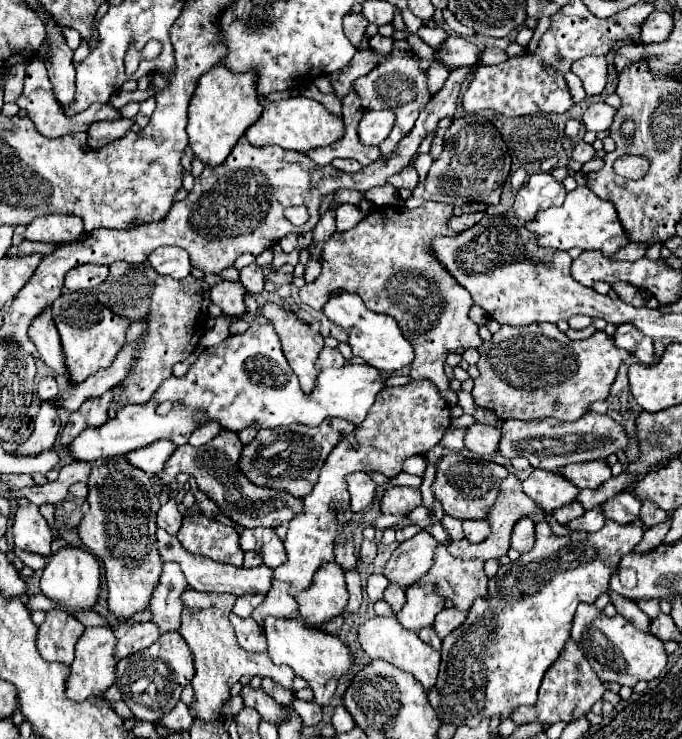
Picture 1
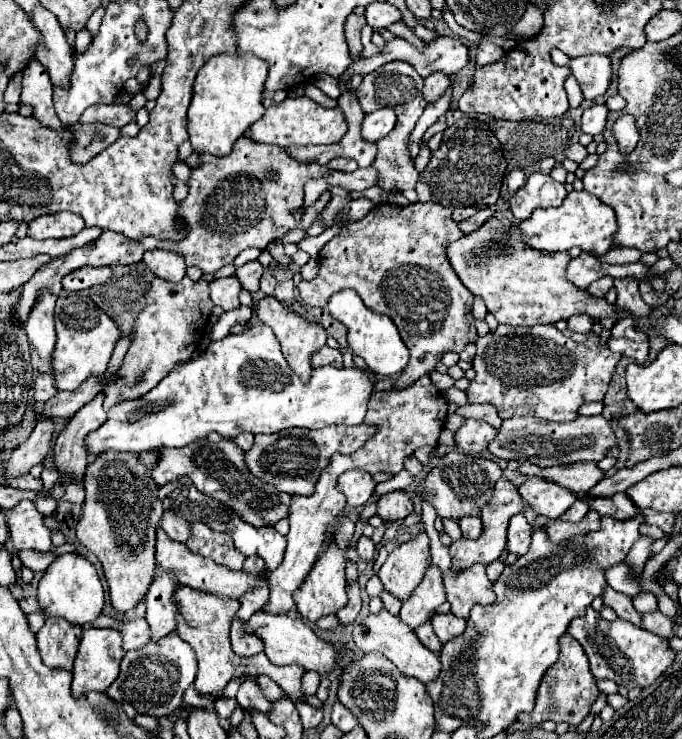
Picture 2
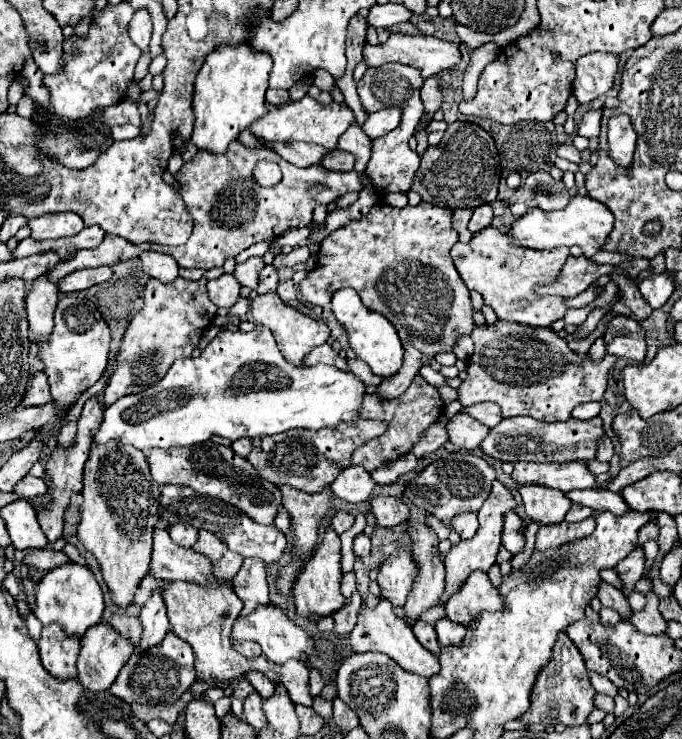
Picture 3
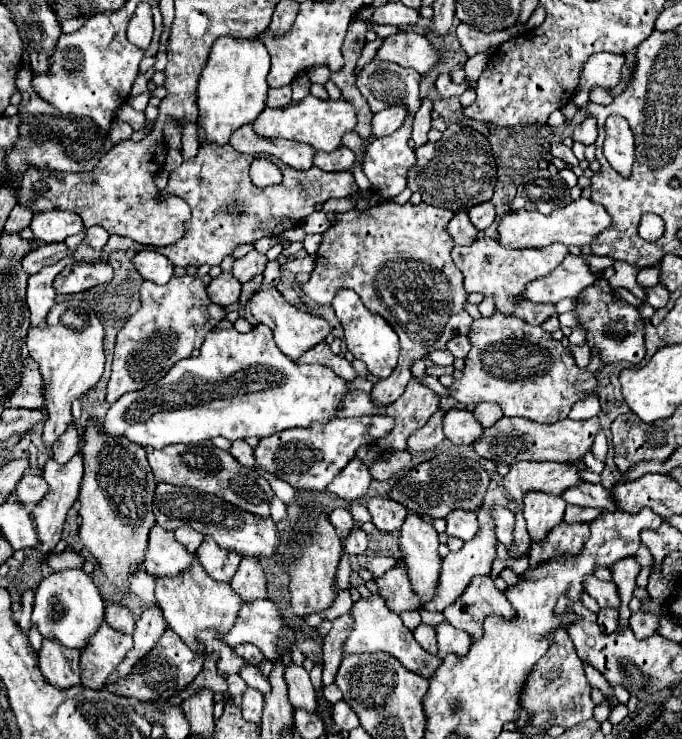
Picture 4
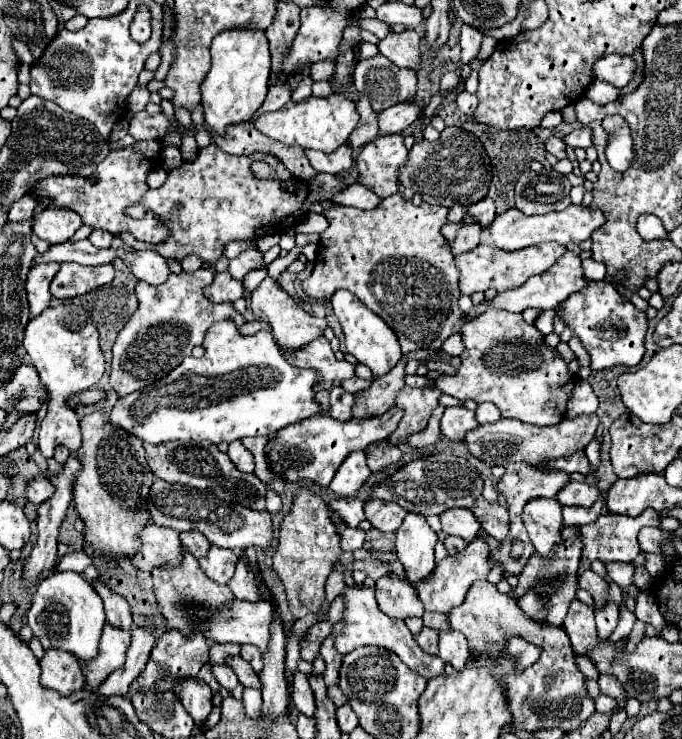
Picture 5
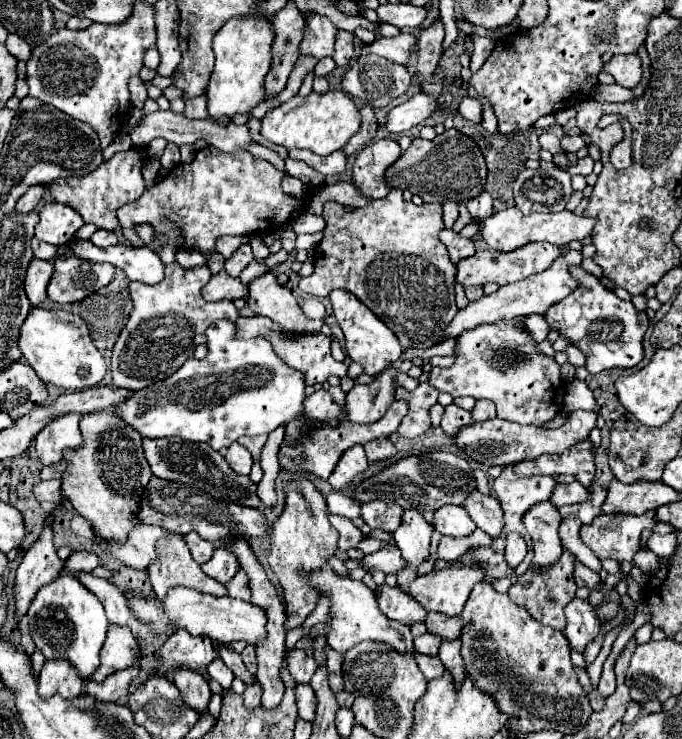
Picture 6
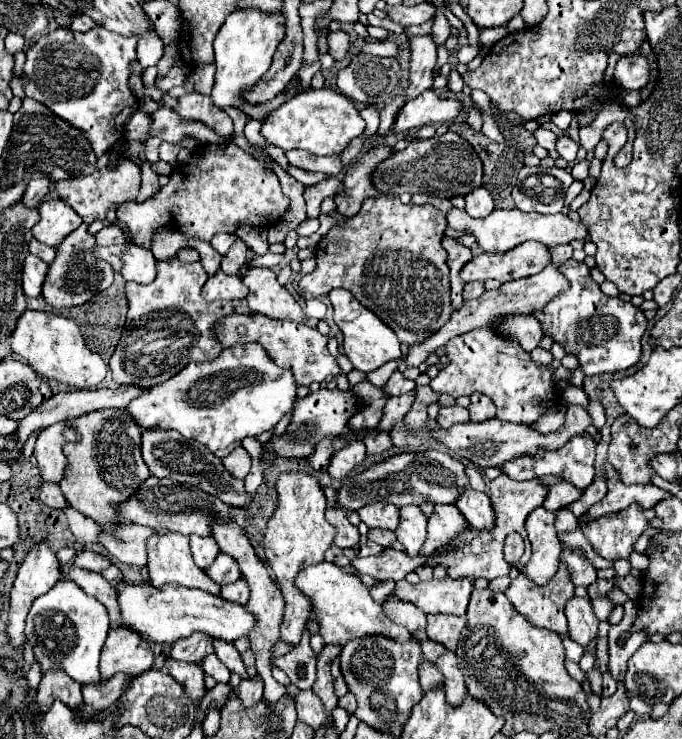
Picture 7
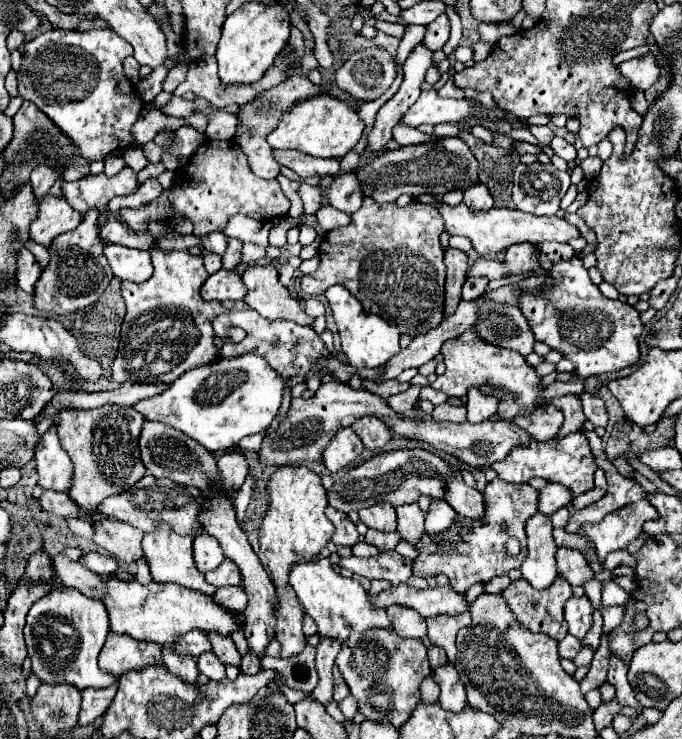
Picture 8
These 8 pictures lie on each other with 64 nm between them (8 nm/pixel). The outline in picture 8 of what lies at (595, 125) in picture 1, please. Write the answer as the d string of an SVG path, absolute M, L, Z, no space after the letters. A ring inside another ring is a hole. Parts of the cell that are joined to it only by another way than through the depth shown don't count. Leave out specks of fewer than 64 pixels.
M554 136L554 138L552 138L550 148L552 148L552 152L554 152L556 156L564 158L566 162L574 162L574 160L576 160L576 148L570 146L570 144L568 144L564 138L560 138L560 136Z

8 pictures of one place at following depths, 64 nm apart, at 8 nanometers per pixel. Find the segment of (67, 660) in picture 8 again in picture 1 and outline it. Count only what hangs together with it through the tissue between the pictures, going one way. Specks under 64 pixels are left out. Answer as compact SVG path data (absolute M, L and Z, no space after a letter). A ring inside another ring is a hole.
M62 548L60 552L52 554L44 574L40 578L40 590L50 600L58 602L66 612L78 614L82 610L92 608L100 596L100 566L96 558L80 548Z

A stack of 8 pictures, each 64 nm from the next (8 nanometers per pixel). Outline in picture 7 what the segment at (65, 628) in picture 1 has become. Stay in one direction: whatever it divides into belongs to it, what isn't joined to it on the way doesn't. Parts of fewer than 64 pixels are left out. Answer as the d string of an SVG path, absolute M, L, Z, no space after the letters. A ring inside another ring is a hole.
M52 670L42 676L34 704L38 712L46 712L56 700L68 704L68 708L78 708L82 704L82 686L68 678L64 670Z

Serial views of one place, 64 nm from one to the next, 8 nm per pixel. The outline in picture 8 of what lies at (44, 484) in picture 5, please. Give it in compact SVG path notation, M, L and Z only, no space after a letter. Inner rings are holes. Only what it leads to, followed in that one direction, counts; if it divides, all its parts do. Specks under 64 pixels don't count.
M42 492L42 498L40 498L40 506L50 512L50 514L56 514L60 518L68 518L68 516L78 516L80 514L80 508L76 506L76 502L66 496L66 492Z

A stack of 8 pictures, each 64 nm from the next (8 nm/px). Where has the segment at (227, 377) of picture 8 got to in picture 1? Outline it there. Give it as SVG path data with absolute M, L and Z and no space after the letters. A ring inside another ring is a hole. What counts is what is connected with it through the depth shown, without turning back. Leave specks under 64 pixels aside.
M254 322L244 334L228 336L220 344L206 348L182 378L176 380L176 376L170 376L164 380L164 384L160 384L160 392L148 404L118 408L116 416L106 424L86 428L72 442L70 454L76 460L98 460L114 454L122 456L156 440L170 440L176 446L182 446L188 443L196 428L208 422L218 422L220 428L228 432L240 432L248 426L256 426L258 430L288 424L320 426L324 418L342 418L346 422L360 424L382 388L384 376L376 368L368 364L344 364L342 368L320 370L314 390L304 394L296 374L282 354L280 338L272 324ZM166 400L172 402L172 408L168 414L158 416L156 408ZM198 412L202 412L200 420Z

